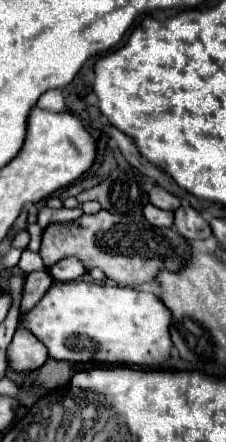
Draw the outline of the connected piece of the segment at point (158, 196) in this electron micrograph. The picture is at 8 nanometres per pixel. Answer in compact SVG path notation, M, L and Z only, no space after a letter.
M155 185L155 187L149 191L149 199L151 199L151 203L153 203L155 207L167 209L167 211L175 211L175 209L181 205L181 201L179 201L175 195L171 195L169 191L165 191L165 189L159 187L159 185Z

